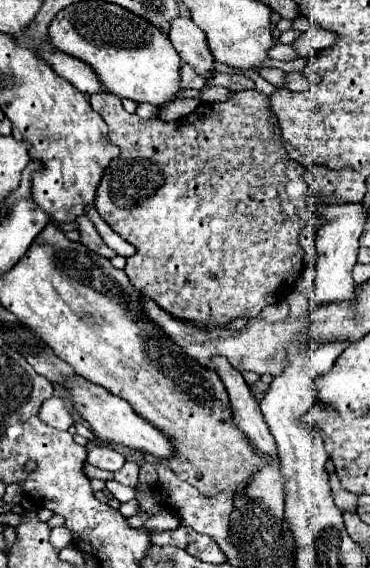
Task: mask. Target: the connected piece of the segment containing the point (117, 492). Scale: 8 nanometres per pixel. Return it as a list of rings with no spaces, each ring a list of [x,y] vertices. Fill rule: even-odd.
[[[114,479],[106,481],[106,489],[108,489],[108,491],[110,491],[118,501],[122,501],[122,503],[138,497],[138,489],[136,489],[136,487],[122,485],[122,483],[114,481]]]

